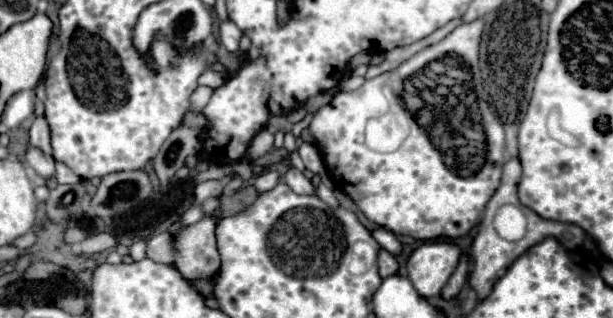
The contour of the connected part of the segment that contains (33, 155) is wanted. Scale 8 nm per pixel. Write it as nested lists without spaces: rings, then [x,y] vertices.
[[[29,146],[27,152],[25,152],[25,162],[37,172],[41,174],[43,178],[51,178],[55,176],[55,160],[53,156],[45,154],[43,150],[35,148],[35,146]]]

